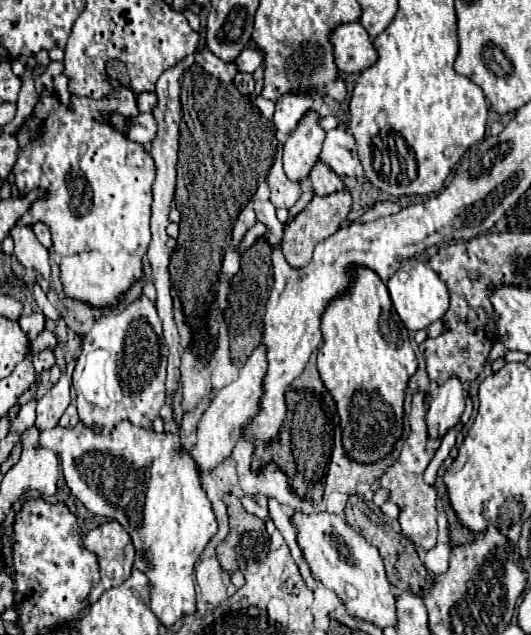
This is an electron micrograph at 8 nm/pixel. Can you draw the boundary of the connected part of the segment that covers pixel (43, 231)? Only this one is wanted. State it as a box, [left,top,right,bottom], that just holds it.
[33,223,53,249]

